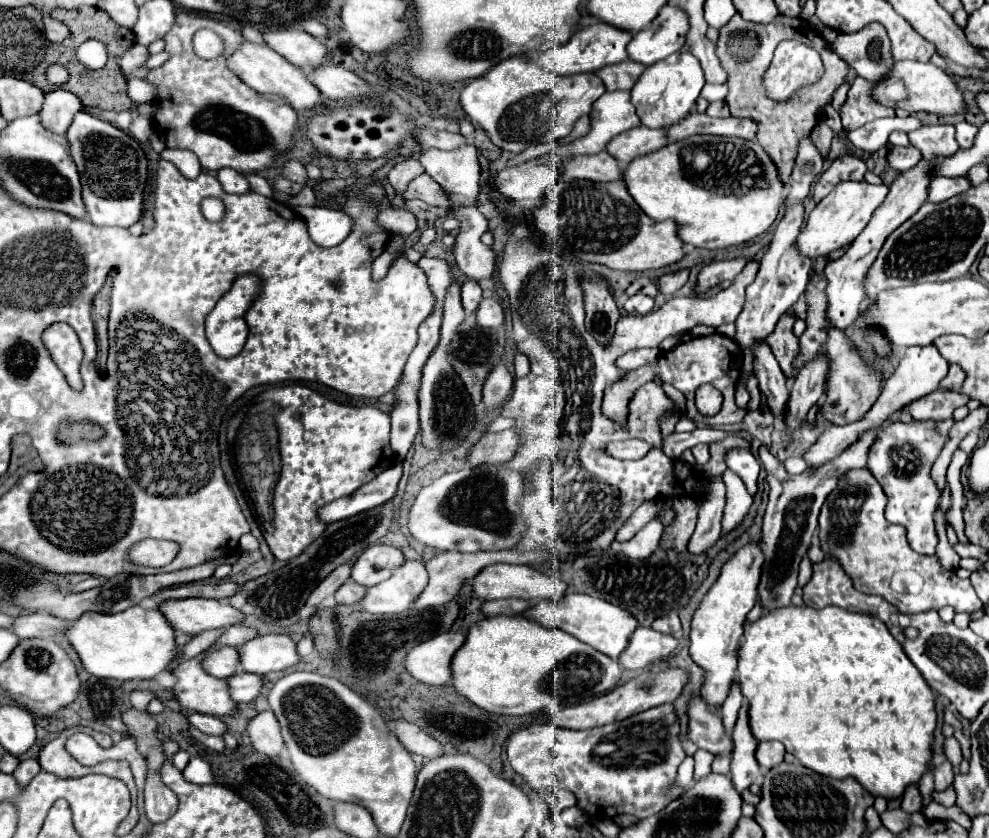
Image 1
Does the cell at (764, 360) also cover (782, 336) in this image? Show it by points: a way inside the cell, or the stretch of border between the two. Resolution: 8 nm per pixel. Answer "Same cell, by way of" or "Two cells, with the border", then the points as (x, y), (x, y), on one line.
Two cells, with the border (766, 341), (775, 354), (784, 376), (789, 378)

